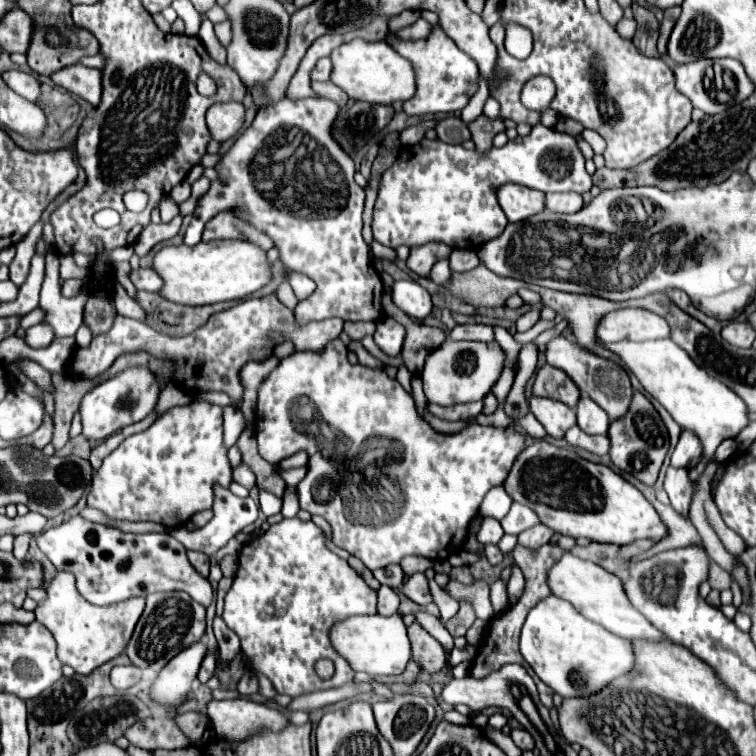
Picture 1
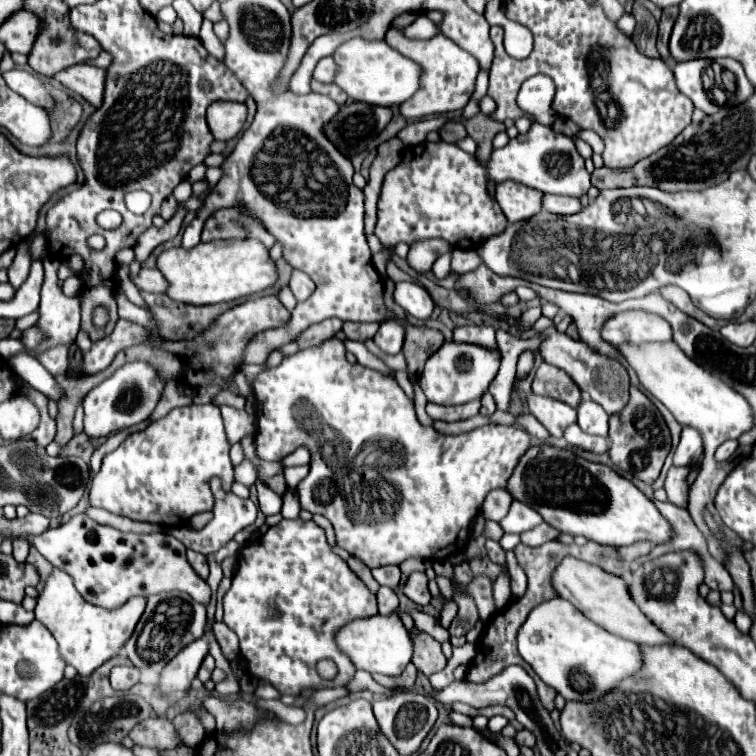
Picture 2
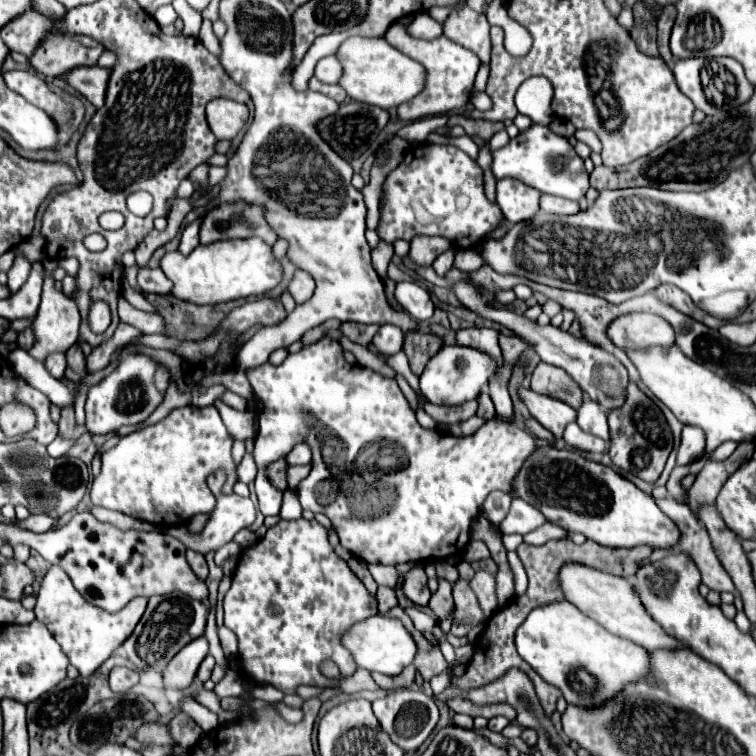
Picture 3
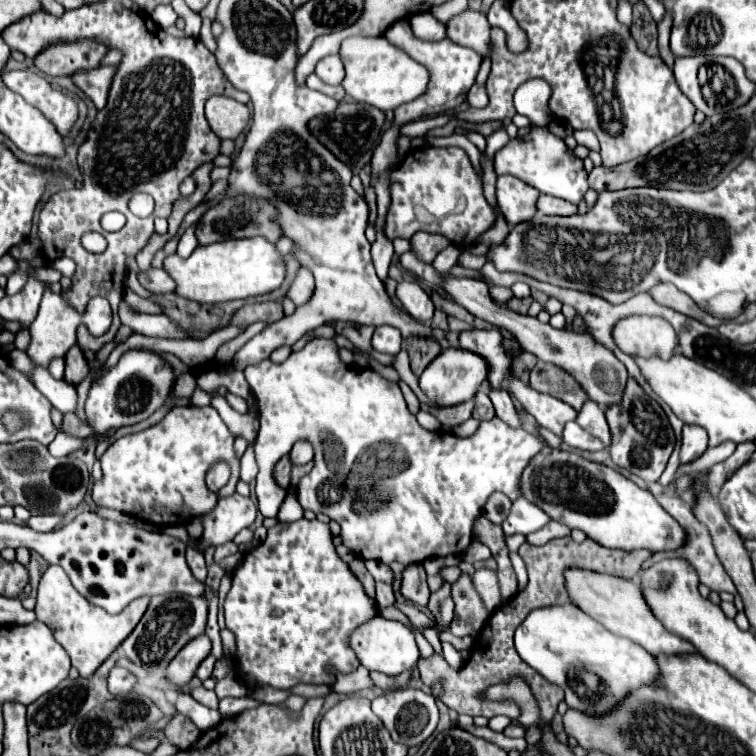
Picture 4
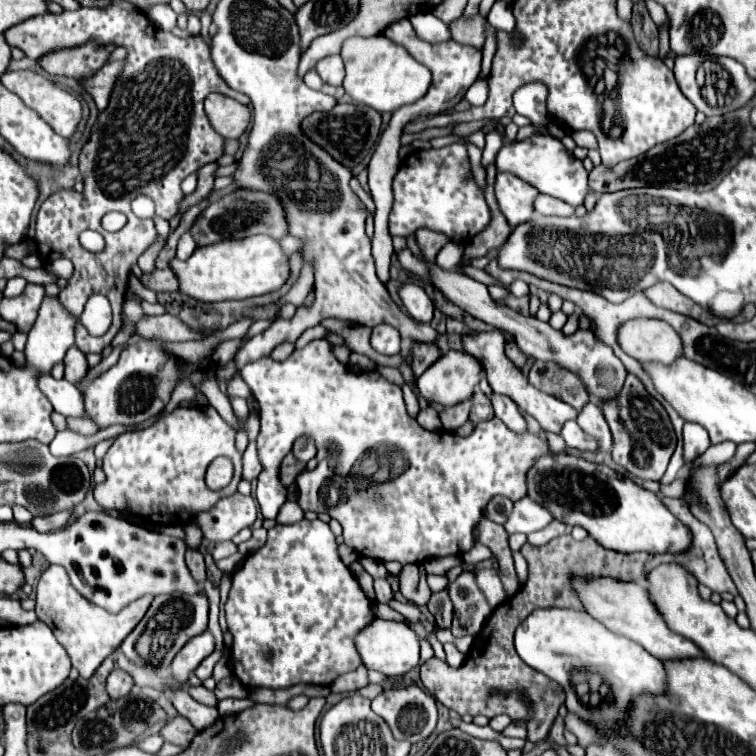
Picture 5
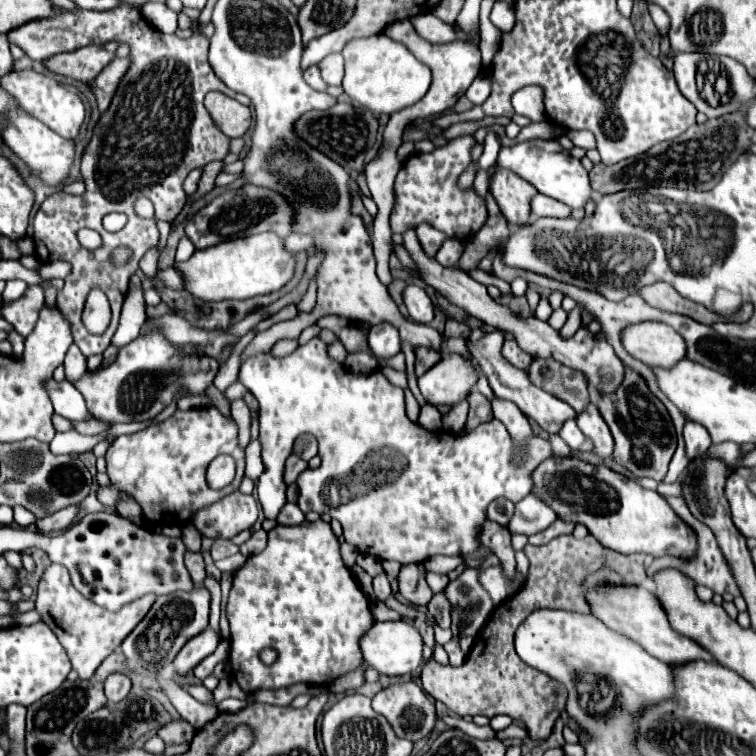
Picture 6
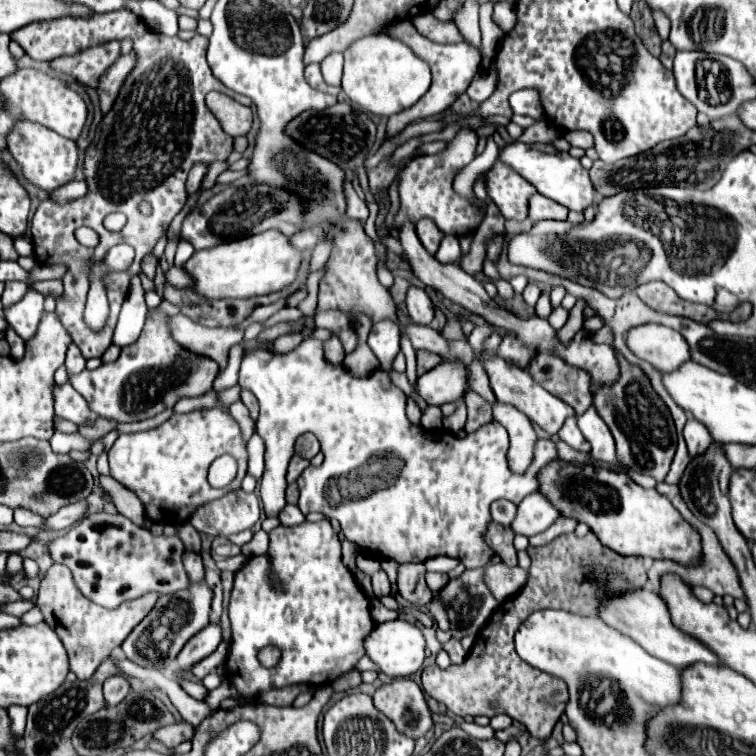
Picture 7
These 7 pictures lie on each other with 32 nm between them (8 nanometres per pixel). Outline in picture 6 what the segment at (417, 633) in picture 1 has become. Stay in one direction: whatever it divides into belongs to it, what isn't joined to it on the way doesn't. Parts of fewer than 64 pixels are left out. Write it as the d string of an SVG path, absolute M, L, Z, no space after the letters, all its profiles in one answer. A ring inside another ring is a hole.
M572 534L558 536L544 546L524 546L524 554L530 560L530 570L524 586L494 608L490 620L478 632L474 646L470 648L462 666L442 666L434 658L422 666L422 688L448 710L458 716L496 716L506 714L526 726L532 740L546 740L552 732L560 710L566 704L564 686L542 672L536 672L524 664L514 650L514 628L518 628L528 614L538 608L562 608L590 614L586 592L602 582L610 584L640 584L646 578L644 554L618 554L604 548L594 536L576 540Z

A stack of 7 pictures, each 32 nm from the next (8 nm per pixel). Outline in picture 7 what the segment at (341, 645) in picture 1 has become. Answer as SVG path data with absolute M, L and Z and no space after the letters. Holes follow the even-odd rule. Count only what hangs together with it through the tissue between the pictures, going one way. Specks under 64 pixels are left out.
M402 618L376 624L364 640L366 656L378 666L380 672L384 672L390 678L410 676L416 670L420 670L422 662L424 662L424 648L426 648L426 642L424 642L422 632L416 628L414 622L408 622L408 620L402 620Z

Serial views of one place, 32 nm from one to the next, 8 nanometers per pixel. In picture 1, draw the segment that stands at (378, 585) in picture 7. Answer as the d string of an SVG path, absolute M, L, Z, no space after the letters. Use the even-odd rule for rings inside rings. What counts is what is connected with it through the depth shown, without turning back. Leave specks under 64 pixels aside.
M380 586L378 590L378 614L380 616L392 616L398 612L398 596L392 588Z

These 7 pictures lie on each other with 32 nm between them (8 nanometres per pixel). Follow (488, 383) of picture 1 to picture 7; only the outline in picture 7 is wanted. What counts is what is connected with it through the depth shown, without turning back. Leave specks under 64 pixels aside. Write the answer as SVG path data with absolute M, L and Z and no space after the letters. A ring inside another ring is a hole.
M442 360L432 372L418 378L420 396L432 404L442 406L448 402L460 402L468 390L468 370L460 360Z

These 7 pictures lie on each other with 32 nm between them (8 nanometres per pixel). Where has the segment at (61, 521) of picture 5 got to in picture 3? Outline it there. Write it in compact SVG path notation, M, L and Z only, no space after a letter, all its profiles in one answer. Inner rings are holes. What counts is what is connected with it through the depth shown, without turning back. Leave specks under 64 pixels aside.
M30 514L26 520L16 520L12 524L22 528L22 530L30 530L30 532L46 532L52 528L54 518L44 516L44 514Z

